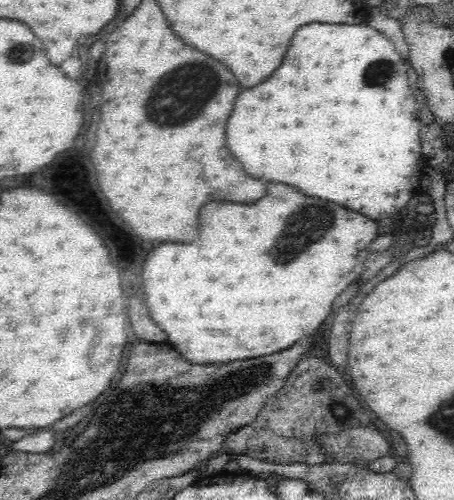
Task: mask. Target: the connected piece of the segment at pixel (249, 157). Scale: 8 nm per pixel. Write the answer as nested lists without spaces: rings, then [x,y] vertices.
[[[309,23],[305,27],[299,27],[293,39],[289,41],[287,53],[277,67],[277,71],[263,81],[257,87],[251,87],[243,91],[235,103],[233,103],[233,113],[225,125],[225,145],[233,153],[237,161],[241,161],[243,169],[265,181],[279,181],[297,187],[301,193],[311,195],[311,197],[321,197],[329,199],[337,205],[345,205],[353,211],[361,211],[363,215],[369,215],[371,219],[383,219],[387,215],[393,215],[403,207],[415,193],[420,193],[420,181],[422,178],[422,168],[427,164],[422,155],[422,141],[420,131],[422,123],[418,117],[418,103],[412,94],[412,88],[407,80],[406,62],[400,57],[396,47],[385,38],[380,31],[373,29],[370,25],[357,23],[351,25],[329,25],[329,23]]]

